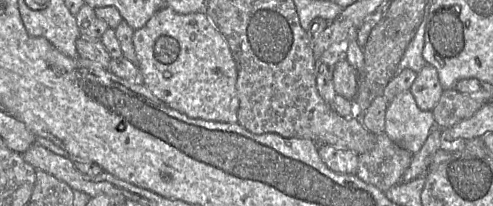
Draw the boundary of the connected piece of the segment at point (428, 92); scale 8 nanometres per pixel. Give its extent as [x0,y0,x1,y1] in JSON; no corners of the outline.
[410,63,444,111]

